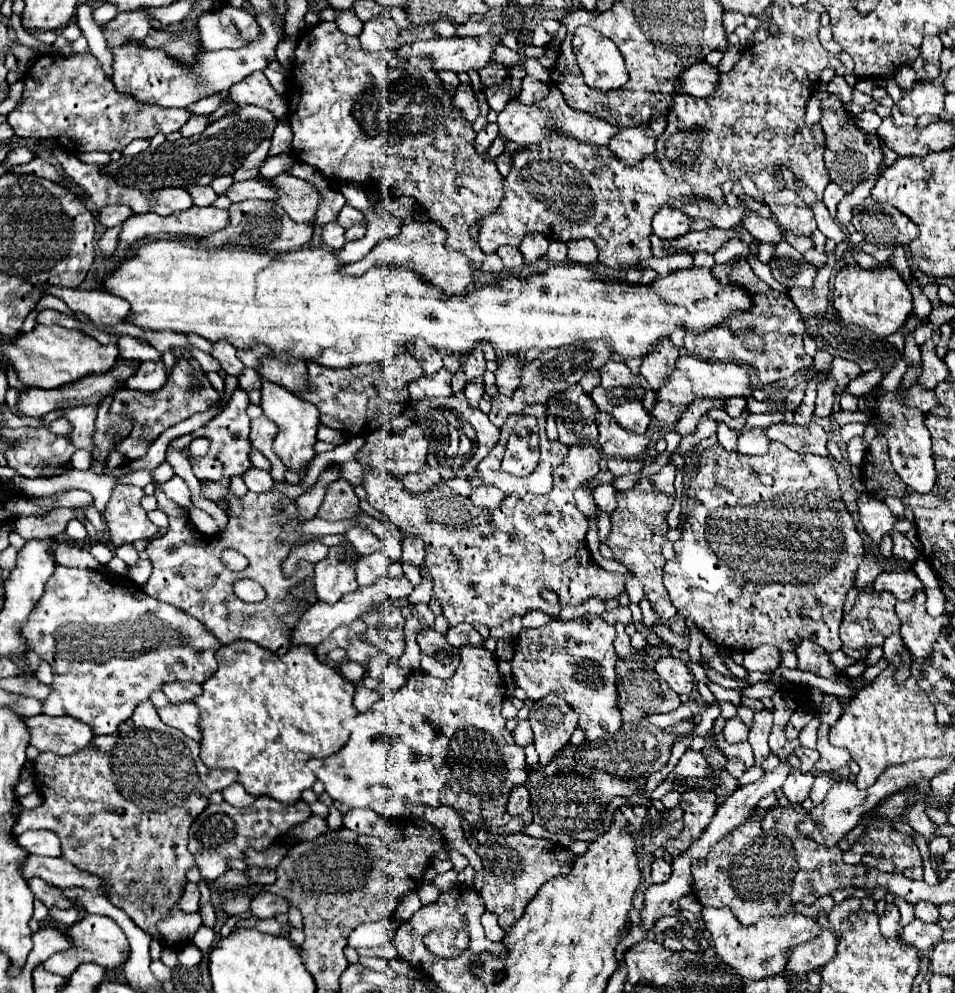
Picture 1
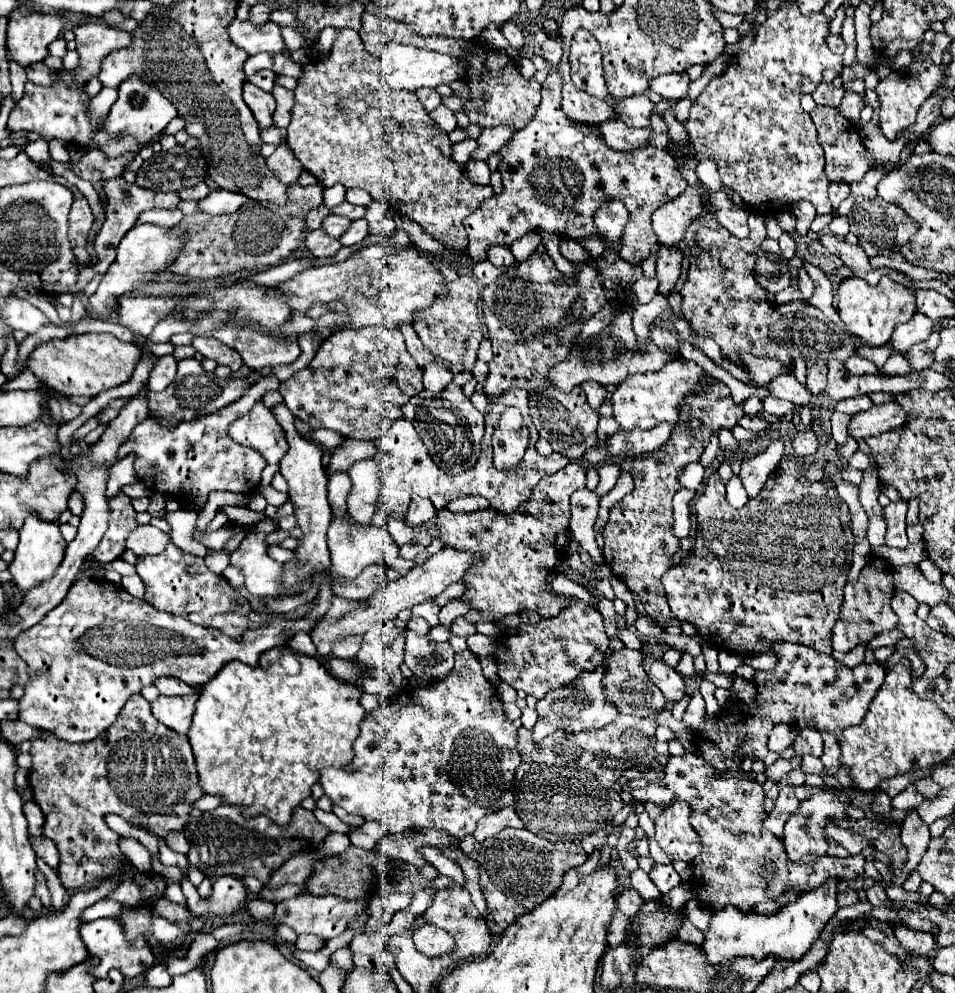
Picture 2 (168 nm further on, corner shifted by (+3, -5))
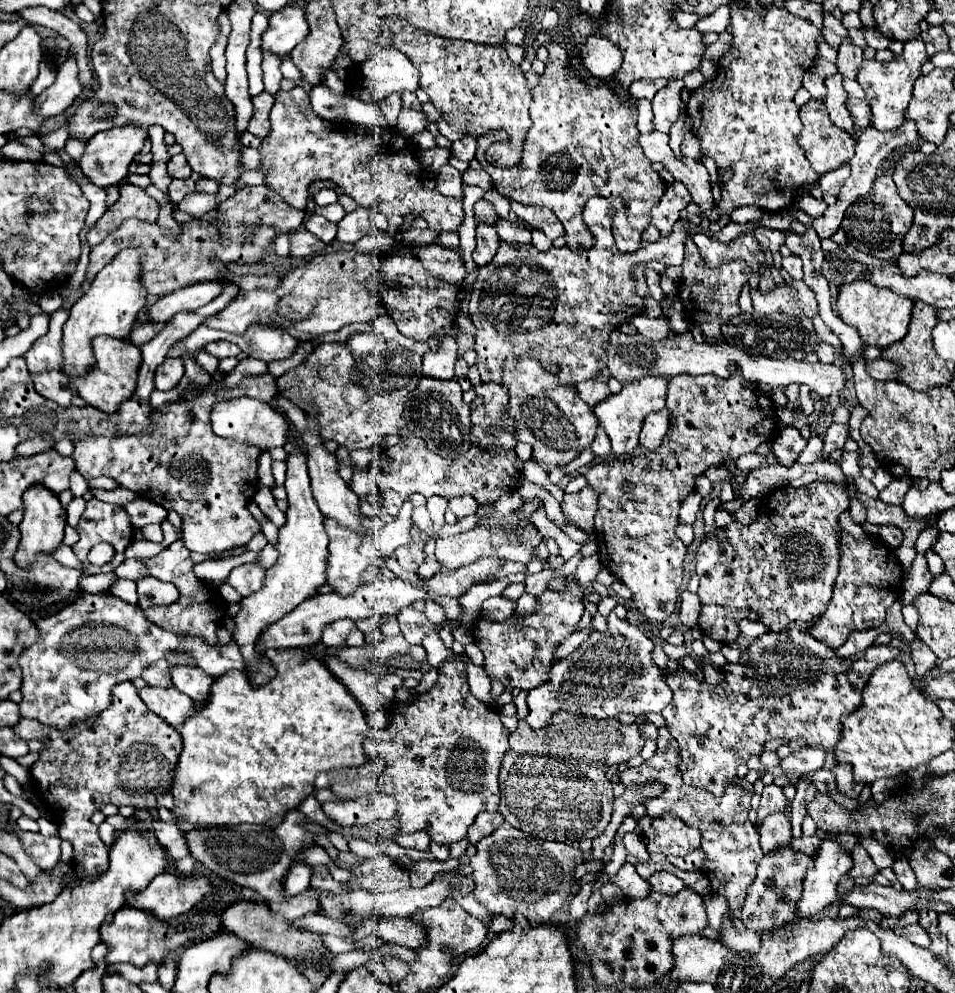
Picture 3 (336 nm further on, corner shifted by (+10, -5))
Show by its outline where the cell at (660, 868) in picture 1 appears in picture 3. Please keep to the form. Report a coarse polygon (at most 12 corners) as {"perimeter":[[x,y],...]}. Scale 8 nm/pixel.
{"perimeter":[[667,871],[649,877],[653,891],[675,895],[685,887],[681,879]]}

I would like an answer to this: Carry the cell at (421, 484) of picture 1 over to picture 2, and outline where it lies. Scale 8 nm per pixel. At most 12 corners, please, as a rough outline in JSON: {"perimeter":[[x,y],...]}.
{"perimeter":[[412,497],[404,523],[420,527],[436,517],[430,499]]}

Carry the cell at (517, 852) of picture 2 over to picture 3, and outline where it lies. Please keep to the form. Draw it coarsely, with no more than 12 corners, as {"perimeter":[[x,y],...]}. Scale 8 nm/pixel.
{"perimeter":[[497,827],[471,855],[477,901],[541,925],[581,851]]}

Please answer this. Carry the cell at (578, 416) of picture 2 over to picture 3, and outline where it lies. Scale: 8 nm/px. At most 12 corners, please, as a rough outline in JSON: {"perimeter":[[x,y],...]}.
{"perimeter":[[535,357],[505,361],[517,439],[543,469],[575,459],[597,417]]}

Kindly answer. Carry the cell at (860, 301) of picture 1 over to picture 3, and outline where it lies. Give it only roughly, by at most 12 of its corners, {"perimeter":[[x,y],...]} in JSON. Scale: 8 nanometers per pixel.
{"perimeter":[[863,279],[843,285],[837,315],[865,345],[907,335],[909,299]]}

